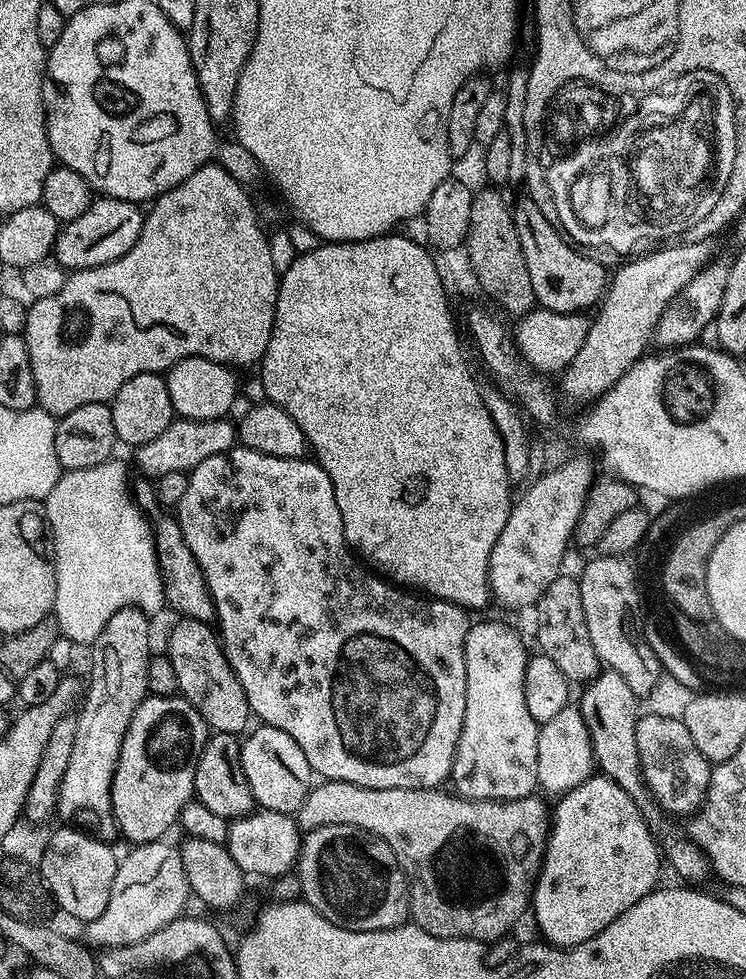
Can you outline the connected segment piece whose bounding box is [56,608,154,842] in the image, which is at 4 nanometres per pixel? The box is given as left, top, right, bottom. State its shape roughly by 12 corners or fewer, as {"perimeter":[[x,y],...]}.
{"perimeter":[[118,610],[92,681],[62,774],[61,821],[118,836],[112,779],[149,695],[149,613]]}

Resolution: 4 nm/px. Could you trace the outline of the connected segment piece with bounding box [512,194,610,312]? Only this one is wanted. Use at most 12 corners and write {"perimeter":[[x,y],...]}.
{"perimeter":[[526,194],[512,204],[536,303],[584,312],[610,279]]}

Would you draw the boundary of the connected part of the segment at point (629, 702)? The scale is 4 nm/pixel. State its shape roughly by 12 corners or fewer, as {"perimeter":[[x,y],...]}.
{"perimeter":[[604,670],[578,701],[596,768],[638,806],[681,881],[713,875],[707,856],[646,786],[638,697]]}

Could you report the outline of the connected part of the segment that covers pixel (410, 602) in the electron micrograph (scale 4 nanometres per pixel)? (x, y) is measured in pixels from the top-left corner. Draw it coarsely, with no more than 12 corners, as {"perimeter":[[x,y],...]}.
{"perimeter":[[243,446],[174,515],[261,725],[439,789],[469,613],[354,555],[315,459]]}

